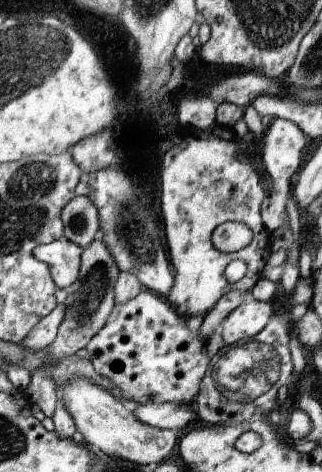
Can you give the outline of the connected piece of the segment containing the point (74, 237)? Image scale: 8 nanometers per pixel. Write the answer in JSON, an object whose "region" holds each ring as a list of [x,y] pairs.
{"region":[[[87,196],[74,197],[61,213],[64,223],[64,236],[82,249],[96,238],[99,231],[99,218],[96,207]]]}

